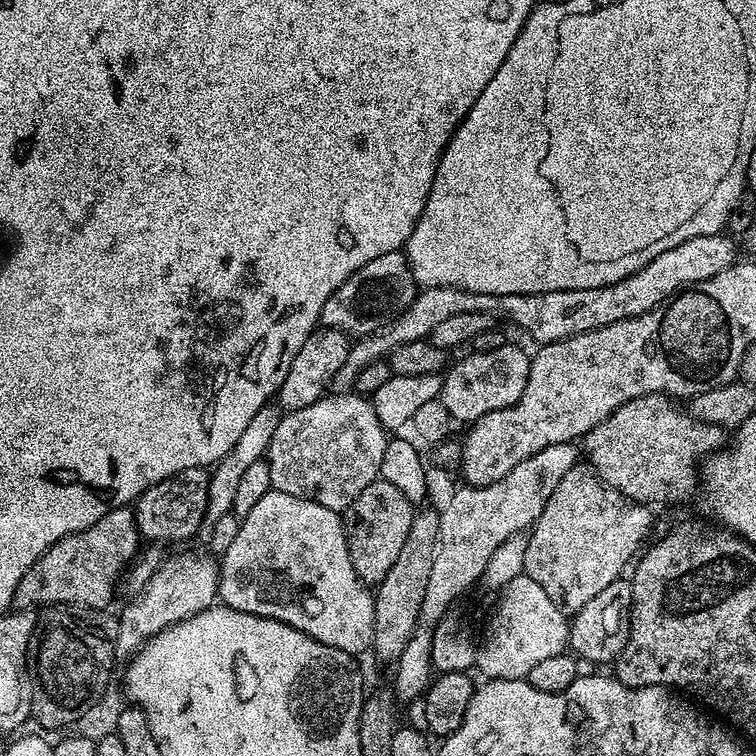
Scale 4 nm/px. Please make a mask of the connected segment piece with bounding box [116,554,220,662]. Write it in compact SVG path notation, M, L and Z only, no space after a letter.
M211 555L204 556L172 556L163 561L156 569L150 582L140 593L118 612L118 642L116 643L117 661L124 662L136 655L150 638L154 638L162 630L198 614L202 610L213 607L220 594L220 566Z

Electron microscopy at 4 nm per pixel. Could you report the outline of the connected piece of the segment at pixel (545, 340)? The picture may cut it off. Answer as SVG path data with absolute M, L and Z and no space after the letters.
M728 234L690 238L658 254L658 258L654 258L634 274L622 278L622 282L597 288L535 292L529 296L478 294L474 290L458 290L454 286L420 288L412 305L395 322L386 325L381 332L359 337L353 343L351 350L346 354L346 362L342 362L342 370L334 374L331 387L337 393L349 391L355 385L358 374L362 374L362 369L370 366L370 362L385 359L394 349L406 342L425 339L432 333L434 326L457 314L486 314L489 318L501 316L502 319L517 324L526 335L533 336L537 345L553 344L555 340L569 340L572 336L586 334L602 326L610 326L610 322L638 318L654 310L654 306L658 306L662 301L684 291L686 286L706 282L706 278L714 278L714 274L737 263L735 243L737 244L737 241Z

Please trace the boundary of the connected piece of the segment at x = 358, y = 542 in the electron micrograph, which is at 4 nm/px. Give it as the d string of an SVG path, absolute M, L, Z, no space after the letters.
M377 479L350 502L342 512L344 533L348 539L350 562L354 562L354 570L364 584L375 586L386 578L390 566L394 566L406 534L410 532L410 522L414 515L414 504L402 494L402 490L390 486L390 482Z

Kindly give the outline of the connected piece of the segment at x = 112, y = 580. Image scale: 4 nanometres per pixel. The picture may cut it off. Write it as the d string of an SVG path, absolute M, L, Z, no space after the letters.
M131 507L115 508L110 514L106 514L94 526L86 526L86 530L70 534L42 554L30 570L18 582L18 590L14 590L12 608L31 608L33 610L43 610L49 606L75 606L77 608L99 608L101 610L109 607L112 600L112 591L116 588L116 583L121 583L126 569L136 559L142 548L142 535L136 525L136 514Z

